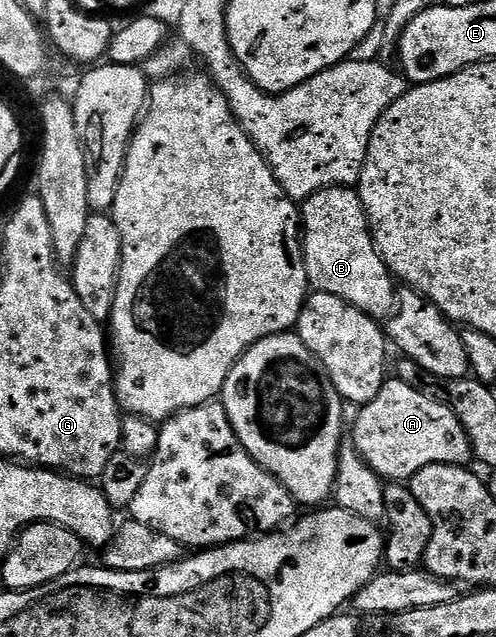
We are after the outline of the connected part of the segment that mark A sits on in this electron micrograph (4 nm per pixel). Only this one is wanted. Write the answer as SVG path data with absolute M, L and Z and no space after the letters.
M390 377L381 385L375 400L364 403L357 414L357 423L351 427L353 443L371 469L383 480L393 484L401 484L414 478L423 468L431 464L447 464L448 466L468 467L474 461L473 445L469 443L463 424L455 416L455 412L446 406L440 397L428 398L421 390L413 387L412 381Z

